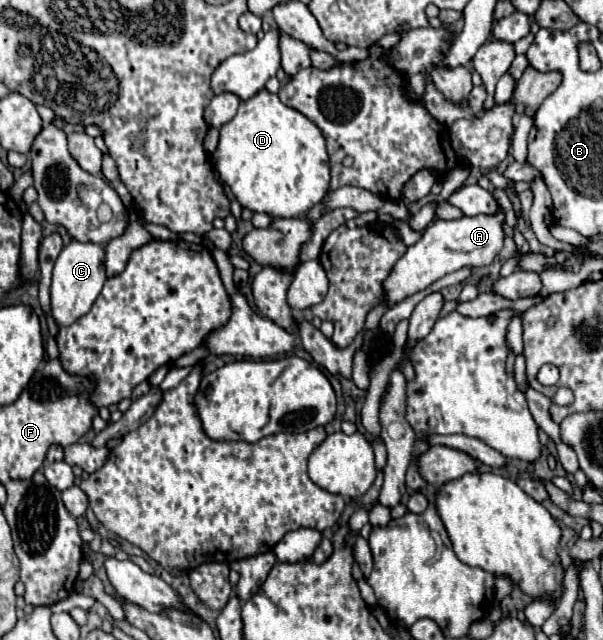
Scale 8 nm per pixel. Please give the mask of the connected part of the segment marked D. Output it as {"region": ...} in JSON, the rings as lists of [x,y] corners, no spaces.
{"region":[[[266,88],[260,90],[260,94],[244,100],[238,106],[236,116],[220,128],[220,140],[216,152],[212,154],[212,160],[222,182],[230,186],[232,194],[244,208],[252,212],[266,212],[272,218],[304,216],[310,208],[322,202],[330,184],[326,140],[320,134],[318,126],[298,110],[284,106],[278,94],[272,94]]]}

